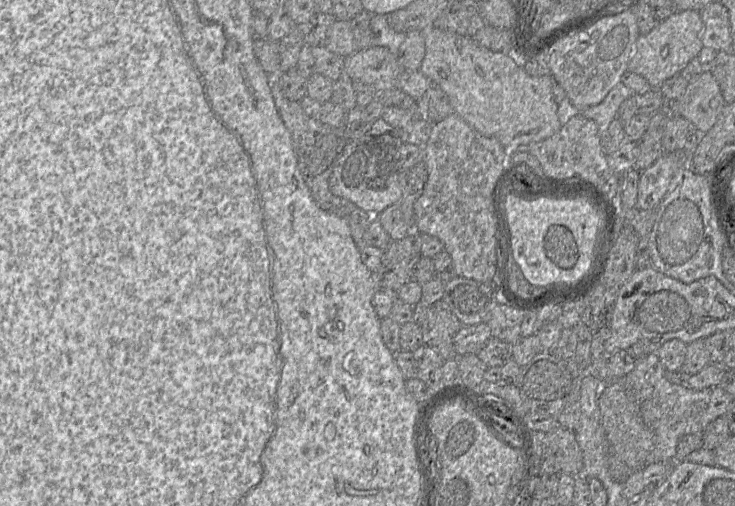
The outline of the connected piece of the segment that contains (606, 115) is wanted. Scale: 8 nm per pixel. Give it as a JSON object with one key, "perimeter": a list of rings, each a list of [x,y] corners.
{"perimeter":[[[619,82],[610,90],[603,101],[581,111],[584,117],[593,120],[597,124],[602,149],[603,142],[607,141],[610,123],[617,117],[621,104],[633,94],[631,89]]]}

